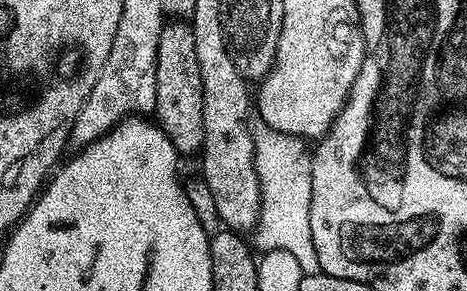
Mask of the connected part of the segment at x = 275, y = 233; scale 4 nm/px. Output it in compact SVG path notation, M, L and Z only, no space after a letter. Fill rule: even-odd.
M265 129L262 132L255 139L255 169L259 177L261 208L251 235L252 242L261 253L287 249L287 253L299 260L305 275L316 275L321 266L315 253L315 241L311 241L311 155L306 140L279 131Z

